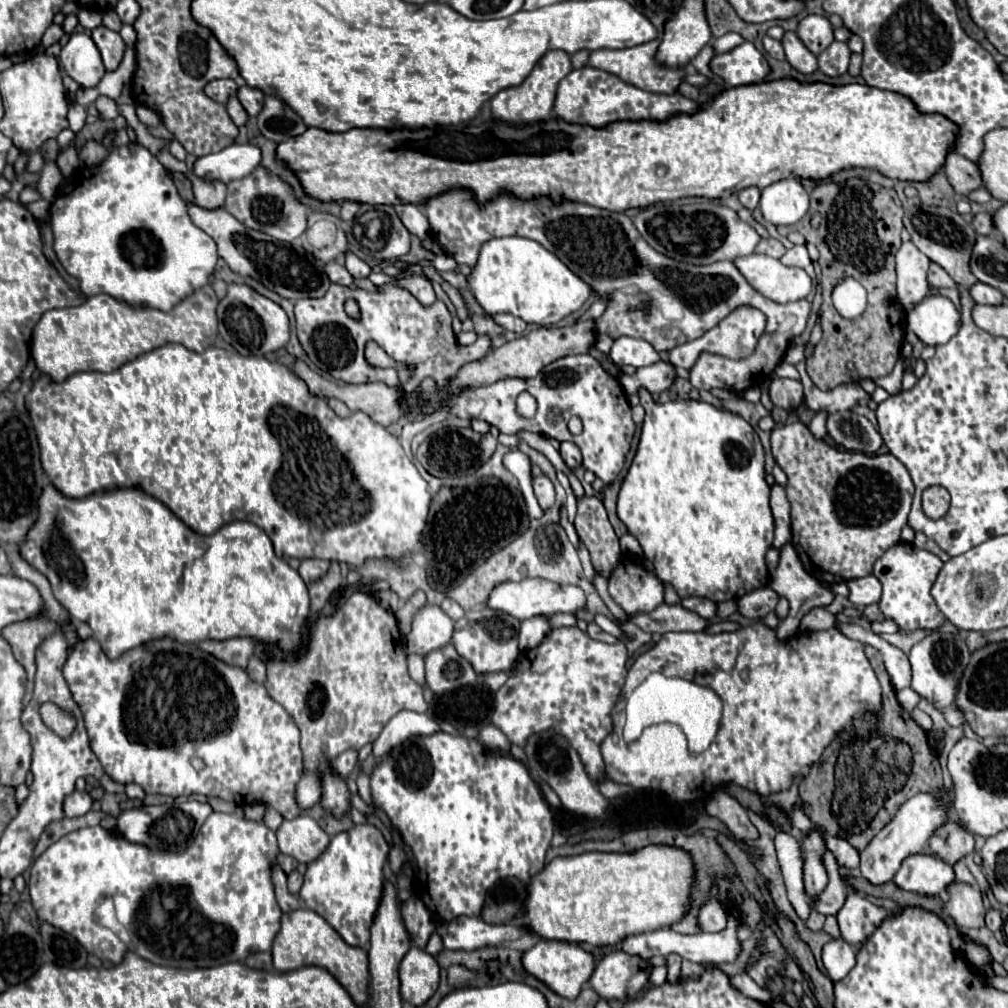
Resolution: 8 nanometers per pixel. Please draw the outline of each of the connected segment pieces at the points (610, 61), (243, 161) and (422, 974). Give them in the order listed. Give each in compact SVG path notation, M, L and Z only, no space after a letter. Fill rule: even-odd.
M659 39L649 41L649 43L643 43L643 45L627 47L627 49L599 49L599 51L591 51L587 65L597 67L597 69L603 69L607 73L613 73L621 81L631 83L631 85L635 85L639 89L645 89L645 91L653 91L653 93L673 93L677 89L677 85L681 83L683 71L681 69L661 67L655 61L657 45L659 45Z
M229 145L217 153L203 155L193 163L193 173L205 181L235 181L253 173L261 163L261 151L255 145Z
M411 947L399 965L401 997L415 1007L423 1005L439 985L439 965L433 955Z

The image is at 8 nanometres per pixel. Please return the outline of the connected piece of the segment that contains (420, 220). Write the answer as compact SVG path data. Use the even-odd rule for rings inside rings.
M395 205L395 209L411 235L417 235L419 239L431 237L429 221L427 221L427 215L423 213L423 209L419 209L417 205Z

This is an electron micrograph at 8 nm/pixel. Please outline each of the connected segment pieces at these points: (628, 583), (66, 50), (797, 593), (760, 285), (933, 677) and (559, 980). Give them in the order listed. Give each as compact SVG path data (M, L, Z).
M625 559L609 577L609 593L627 613L649 613L663 603L663 585L639 561Z
M87 31L73 33L69 43L61 49L59 57L67 75L81 87L97 87L105 73L101 53Z
M791 541L785 543L785 545L779 549L779 553L781 553L779 565L777 565L775 573L771 575L771 583L769 583L769 585L771 585L773 591L777 591L781 597L785 597L785 599L789 601L789 605L791 605L789 615L787 615L787 617L777 625L777 629L775 629L775 637L777 637L779 641L785 641L785 639L789 639L793 633L797 633L801 617L803 617L809 609L813 609L813 607L825 607L825 605L829 605L829 603L833 601L833 593L831 593L829 589L825 589L815 577L811 577L811 575L803 569L803 565L801 565L801 561L799 561L799 557L797 557L797 551L795 551L795 547L791 545Z
M751 253L733 259L735 267L749 281L753 289L777 303L805 299L811 291L811 277L797 267L787 267L779 259Z
M933 631L929 633L923 641L919 641L911 653L909 653L909 661L911 661L911 669L913 669L913 681L911 681L911 689L915 693L919 693L921 699L929 701L937 711L943 713L945 721L951 727L957 727L961 723L965 723L965 711L957 705L957 691L959 691L959 681L963 677L963 671L969 663L969 649L965 645L965 641L959 635L951 635L951 633L941 633L941 631Z
M541 939L537 945L533 945L529 951L525 951L521 963L529 975L537 977L551 991L555 991L557 995L561 995L565 999L577 997L577 993L581 991L581 985L591 977L591 973L595 969L595 961L593 961L591 953L587 953L579 945L567 943L567 941L549 941L549 939Z

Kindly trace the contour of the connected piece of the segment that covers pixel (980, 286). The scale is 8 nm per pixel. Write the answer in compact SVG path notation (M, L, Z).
M975 283L969 291L971 291L973 299L981 305L1001 305L1003 299L1005 299L1001 291L997 291L991 285L985 285L985 283Z

